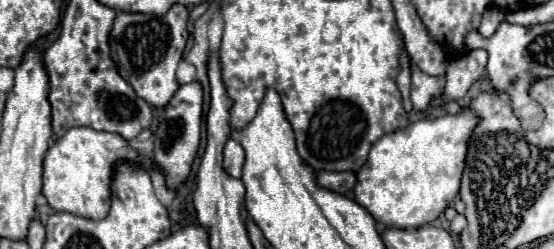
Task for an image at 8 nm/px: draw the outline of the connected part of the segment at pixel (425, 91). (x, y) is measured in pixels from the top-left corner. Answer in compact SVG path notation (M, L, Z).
M411 65L411 103L415 111L425 111L433 95L445 89L445 75L433 77L423 73L417 65Z

